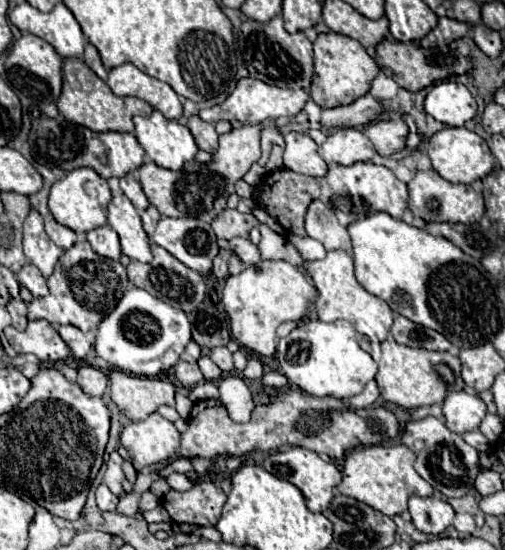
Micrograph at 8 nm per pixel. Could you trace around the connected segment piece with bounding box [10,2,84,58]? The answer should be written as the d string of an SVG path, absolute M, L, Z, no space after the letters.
M24 2L10 12L10 22L20 32L30 32L50 42L62 58L84 54L84 34L80 24L62 2L58 2L48 14Z

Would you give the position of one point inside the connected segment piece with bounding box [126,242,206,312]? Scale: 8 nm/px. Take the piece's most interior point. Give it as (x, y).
(167, 278)

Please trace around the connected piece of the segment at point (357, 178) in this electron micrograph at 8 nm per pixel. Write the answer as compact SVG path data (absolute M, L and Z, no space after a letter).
M358 162L354 166L334 166L324 178L312 178L304 174L296 174L292 170L274 170L268 172L264 182L260 184L260 208L270 214L274 220L282 224L284 230L296 234L296 236L306 236L304 230L304 214L308 204L318 198L330 210L338 216L338 220L348 226L350 222L362 220L368 214L376 212L386 212L392 218L402 218L406 210L406 200L408 200L408 190L406 184L400 182L392 170L386 166L378 166L372 162Z

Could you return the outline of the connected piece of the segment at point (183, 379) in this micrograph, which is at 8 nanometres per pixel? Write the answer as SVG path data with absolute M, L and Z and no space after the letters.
M178 362L176 364L176 380L186 386L186 388L192 388L196 386L198 382L202 382L202 372L198 368L196 362Z

